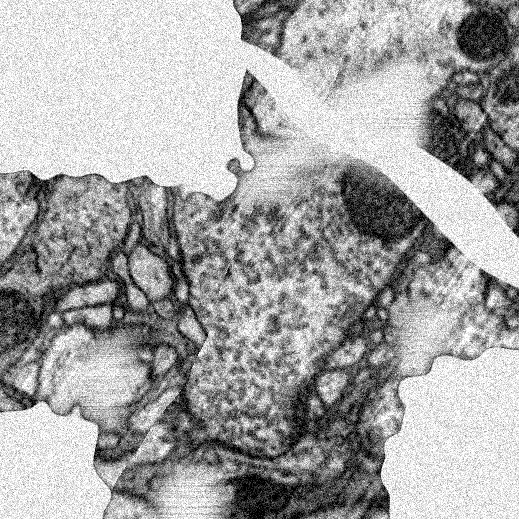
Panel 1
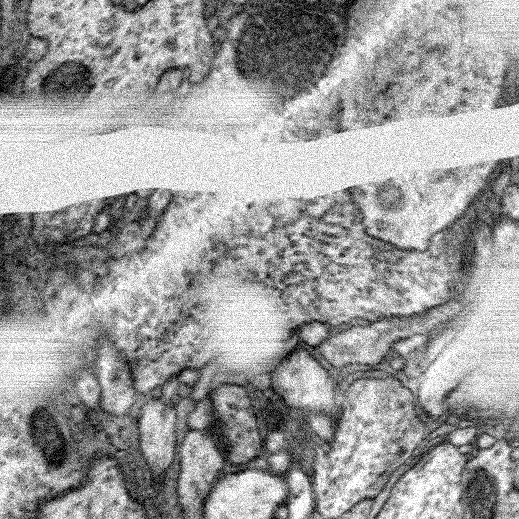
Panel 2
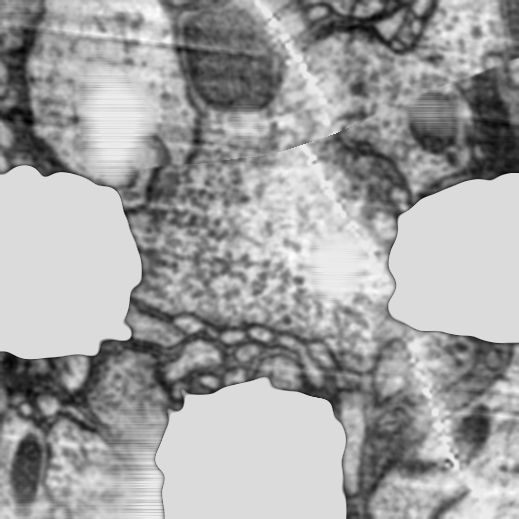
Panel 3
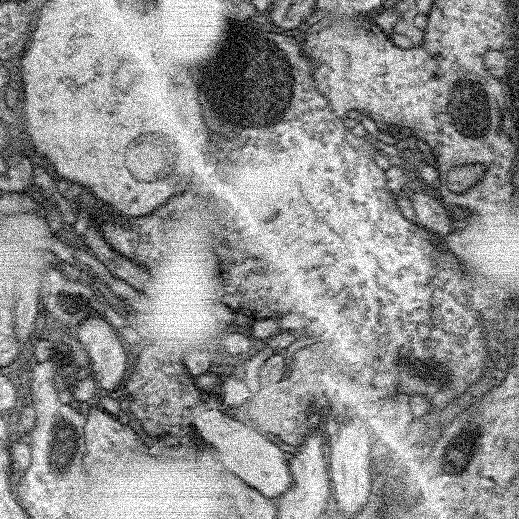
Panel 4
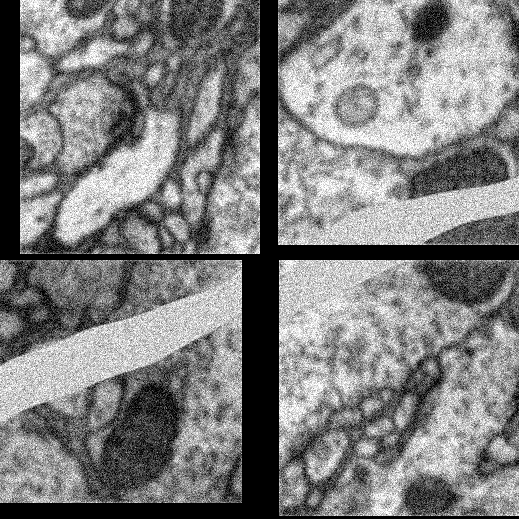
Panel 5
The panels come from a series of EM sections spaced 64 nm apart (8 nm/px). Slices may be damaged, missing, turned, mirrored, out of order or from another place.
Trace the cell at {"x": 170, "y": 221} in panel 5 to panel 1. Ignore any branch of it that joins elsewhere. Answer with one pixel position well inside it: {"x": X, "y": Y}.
{"x": 180, "y": 287}

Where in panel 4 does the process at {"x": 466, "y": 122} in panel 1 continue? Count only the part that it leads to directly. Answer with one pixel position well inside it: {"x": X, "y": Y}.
{"x": 237, "y": 7}

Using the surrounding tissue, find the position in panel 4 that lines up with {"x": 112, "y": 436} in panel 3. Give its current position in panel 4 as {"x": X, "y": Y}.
{"x": 145, "y": 425}

